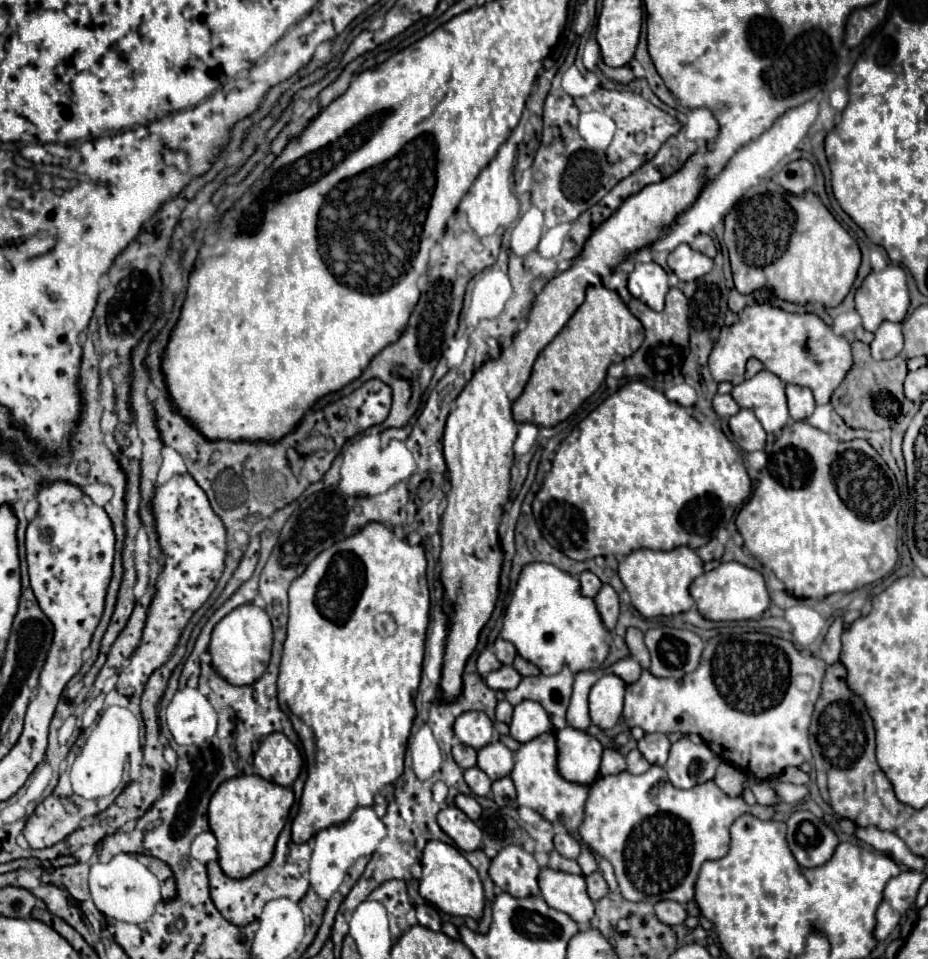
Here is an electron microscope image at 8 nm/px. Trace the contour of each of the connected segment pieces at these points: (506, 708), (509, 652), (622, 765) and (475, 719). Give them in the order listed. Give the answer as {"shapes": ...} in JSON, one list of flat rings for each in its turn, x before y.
{"shapes":[[[501,700,501,702,497,704,497,720,509,724,509,722,511,722,511,714,513,714,513,706,511,706,507,700]],[[497,638,495,640,495,656,499,658,501,664,513,664,513,660,517,656,517,650,511,642,507,642,503,638]],[[605,748,603,750,603,758,601,758,601,776,609,776,609,774,619,774,627,770,627,762,625,756,617,750,617,748]],[[465,712,455,720,455,736,459,738,461,744,467,744,475,750,491,744,493,740,493,722,487,718,485,712]]]}

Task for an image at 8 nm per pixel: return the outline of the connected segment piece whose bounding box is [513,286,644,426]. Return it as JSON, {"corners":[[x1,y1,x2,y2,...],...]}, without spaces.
{"corners":[[589,286,585,302,579,306,575,316,565,324,565,328,555,336,555,340,539,354,533,366,533,374,523,390,523,394,513,402,513,418,517,422,531,422,537,426,555,426,573,414,583,400,587,400,605,380,607,368,613,362,623,362,631,356,644,339,644,328,641,322,629,312,617,292,605,286]]}

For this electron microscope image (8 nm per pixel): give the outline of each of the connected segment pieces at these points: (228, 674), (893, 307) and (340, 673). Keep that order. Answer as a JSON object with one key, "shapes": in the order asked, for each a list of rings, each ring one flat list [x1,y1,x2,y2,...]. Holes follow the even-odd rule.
{"shapes":[[[243,604,229,612,211,634,209,654,213,658,213,668,223,676,227,682,235,686,253,684,267,668,271,658,271,644,273,644,273,630,267,612,255,604]],[[889,264,881,272,871,272,863,284,855,292,855,310,863,320,863,328,875,332,883,320,889,322,903,322,909,308,909,290,907,290,907,276,901,266]],[[369,522,363,528,359,528,359,532,355,532,353,536,345,538,343,542,333,544,331,548,327,548,323,552,319,552,317,558,305,568,305,572,299,578,295,578,289,586,289,622,287,622,287,638,283,644,279,682,277,682,279,704,285,712,297,716,303,724,307,724,311,728,313,742,315,742,315,758,307,766,309,776,307,776,303,796,299,801,299,814,293,820,293,840,297,844,307,842,311,836,315,836,319,830,323,830,331,824,341,824,343,820,347,820,347,816,351,816,351,812,357,806,371,806,375,794,385,784,395,782,403,774,405,746,407,746,407,738,411,734,413,718,417,714,413,698,415,698,417,688,419,688,423,648,425,648,425,632,427,632,427,624,429,624,429,588,427,588,427,580,425,580,425,568,427,568,427,562,425,562,423,544,411,546,407,540,397,538,389,526,385,526,381,522],[377,612,389,612,395,616,395,620,397,620,395,636,389,636,389,638,377,636,375,626,373,626,373,616]]]}

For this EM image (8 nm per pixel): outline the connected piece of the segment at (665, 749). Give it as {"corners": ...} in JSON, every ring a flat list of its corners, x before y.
{"corners":[[645,734,639,742,637,742,637,748,641,750,641,754,651,762,651,764,659,764,663,766,667,762,667,754,669,754,669,748,671,748,671,742,665,734]]}

